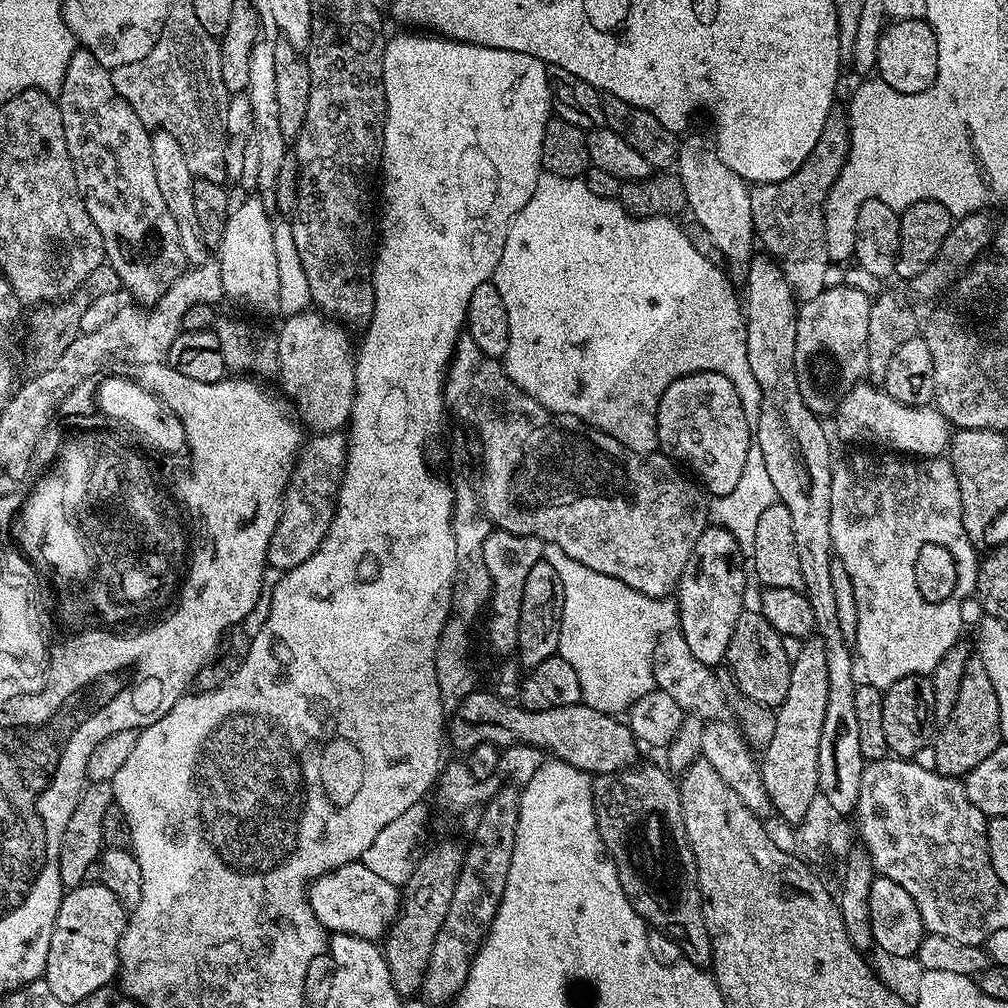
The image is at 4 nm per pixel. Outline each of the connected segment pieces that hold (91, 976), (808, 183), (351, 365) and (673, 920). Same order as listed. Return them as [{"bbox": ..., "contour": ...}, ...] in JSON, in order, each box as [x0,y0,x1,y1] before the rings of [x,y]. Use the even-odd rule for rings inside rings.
[{"bbox":[42,882,129,1006],"contour":[[[83,882],[65,891],[62,902],[58,906],[58,918],[54,922],[54,930],[50,934],[50,954],[46,954],[46,970],[42,979],[50,986],[50,991],[58,997],[58,1002],[70,1006],[74,1002],[82,1002],[82,998],[90,998],[94,990],[109,987],[117,979],[120,971],[120,939],[124,927],[128,924],[129,913],[99,882]]]},{"bbox":[750,115,848,301],"contour":[[[839,115],[828,117],[822,130],[822,138],[810,158],[790,178],[777,184],[757,184],[750,191],[750,214],[755,239],[765,253],[775,260],[784,271],[786,282],[795,292],[797,301],[818,298],[828,280],[828,247],[826,246],[826,226],[824,207],[826,198],[842,170],[848,157],[848,126]]]},{"bbox":[275,310,356,434],"contour":[[[319,310],[299,312],[283,322],[275,333],[283,395],[294,408],[296,403],[295,411],[298,416],[300,411],[299,419],[305,429],[312,428],[308,430],[316,434],[341,431],[352,419],[352,399],[356,393],[356,356],[349,329]]]},{"bbox":[592,764,712,969],"contour":[[[642,764],[629,766],[611,775],[600,774],[593,779],[592,797],[600,841],[604,843],[607,855],[616,863],[618,882],[630,906],[634,906],[644,921],[651,922],[671,940],[676,940],[681,957],[687,963],[707,969],[712,963],[712,943],[704,917],[704,906],[700,902],[700,887],[696,881],[696,859],[688,844],[682,818],[680,790],[677,781],[661,765],[660,769],[656,764]]]}]

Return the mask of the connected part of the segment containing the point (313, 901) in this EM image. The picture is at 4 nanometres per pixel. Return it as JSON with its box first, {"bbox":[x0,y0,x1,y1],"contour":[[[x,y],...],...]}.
{"bbox":[308,862,402,942],"contour":[[[363,862],[343,864],[308,885],[308,901],[320,925],[332,934],[350,934],[376,942],[400,912],[402,892],[397,885],[366,870]]]}

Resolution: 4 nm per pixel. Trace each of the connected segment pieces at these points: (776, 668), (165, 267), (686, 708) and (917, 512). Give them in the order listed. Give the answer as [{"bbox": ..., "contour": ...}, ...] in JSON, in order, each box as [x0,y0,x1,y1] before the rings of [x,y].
[{"bbox":[726,610,792,709],"contour":[[[758,610],[741,612],[738,622],[734,625],[734,635],[730,637],[730,646],[726,657],[727,671],[732,673],[742,694],[746,698],[754,698],[762,706],[770,709],[779,708],[786,698],[786,690],[790,690],[790,670],[792,661],[786,654],[784,637]]]},{"bbox":[58,50,189,305],"contour":[[[83,50],[76,51],[66,66],[58,103],[76,185],[98,234],[102,234],[105,261],[114,266],[123,291],[131,299],[133,296],[137,305],[156,304],[189,263],[182,254],[178,222],[174,222],[170,206],[158,191],[158,178],[154,178],[150,129],[114,90],[110,69]]]},{"bbox":[652,630,730,722],"contour":[[[678,630],[665,632],[657,640],[652,655],[652,673],[656,679],[656,688],[670,694],[670,698],[678,702],[685,714],[698,716],[705,722],[729,719],[730,709],[726,702],[726,694],[722,694],[719,675],[709,665],[698,662],[694,654],[690,654],[690,645]]]},{"bbox":[830,452,978,690],"contour":[[[860,452],[849,458],[845,464],[837,463],[832,470],[830,482],[830,538],[832,550],[846,566],[846,574],[850,574],[850,582],[854,582],[854,602],[858,602],[858,630],[854,641],[854,652],[858,657],[858,668],[863,679],[875,688],[887,690],[898,682],[898,678],[907,676],[928,676],[938,666],[942,654],[950,650],[961,639],[960,627],[964,620],[964,599],[976,590],[976,573],[978,571],[977,549],[968,539],[962,526],[962,502],[958,490],[958,478],[954,474],[951,463],[944,458],[905,458],[900,454],[884,454],[875,456],[872,452]]]}]

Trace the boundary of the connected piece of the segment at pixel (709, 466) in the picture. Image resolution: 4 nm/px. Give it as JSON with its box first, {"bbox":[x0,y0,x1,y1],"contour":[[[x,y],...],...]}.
{"bbox":[656,372,754,497],"contour":[[[695,372],[693,376],[678,378],[662,394],[660,409],[656,415],[656,442],[659,451],[679,462],[689,473],[696,472],[692,473],[695,479],[713,497],[730,494],[741,481],[742,470],[746,469],[746,456],[753,441],[754,430],[746,422],[738,390],[734,382],[730,382],[730,378],[717,372]]]}

